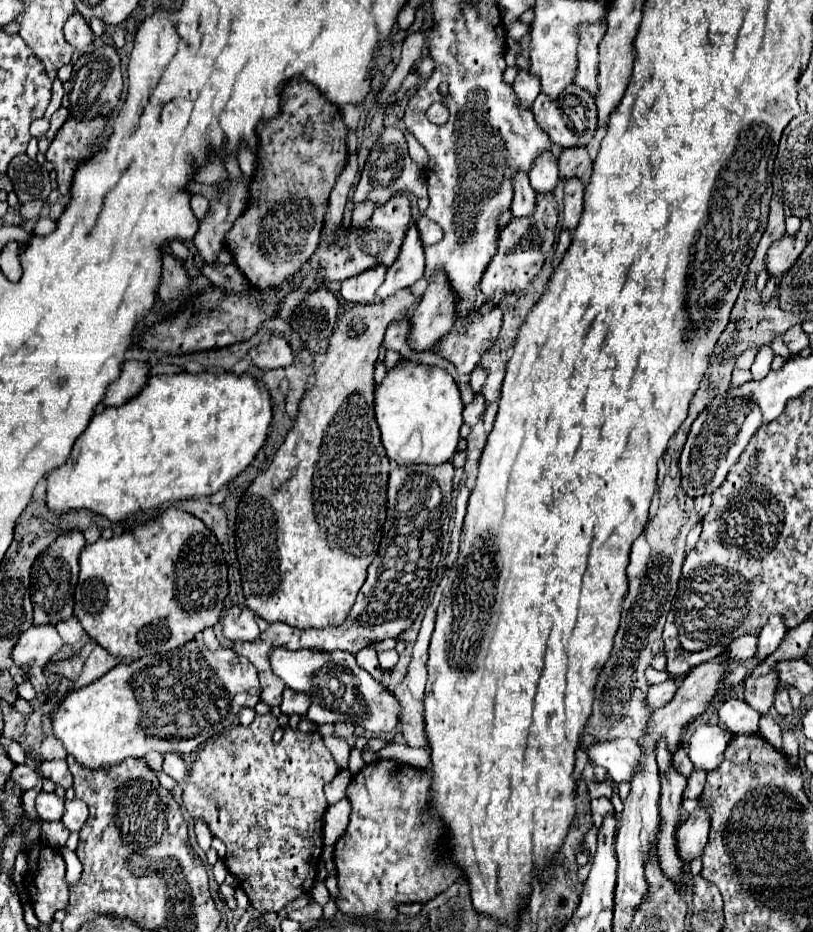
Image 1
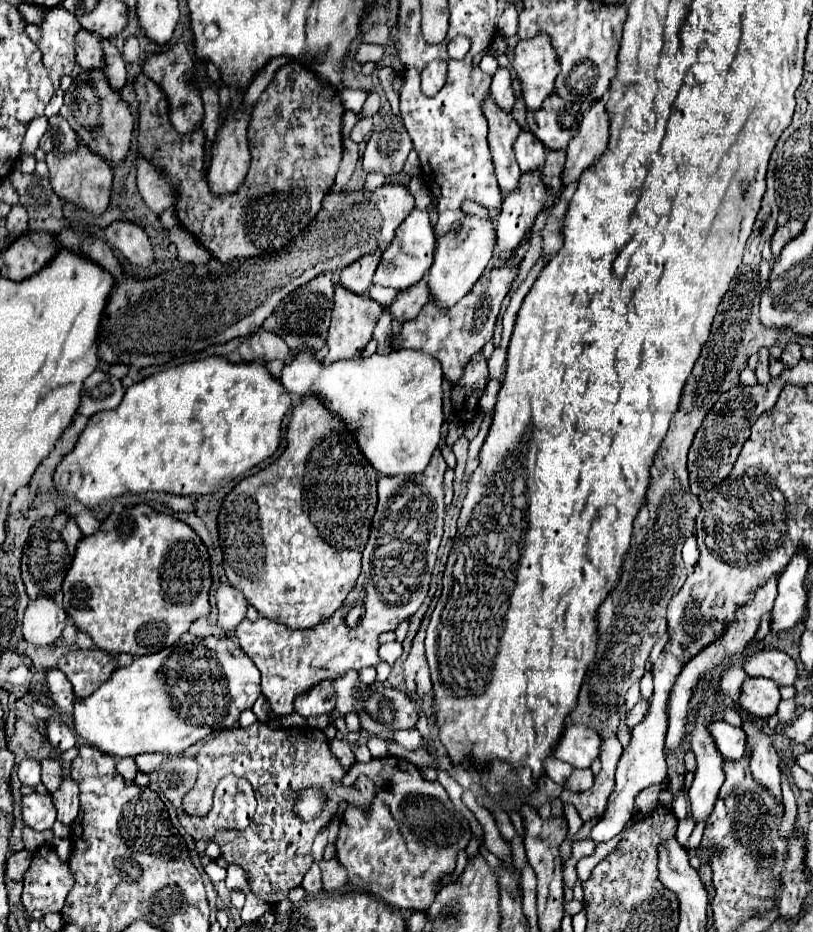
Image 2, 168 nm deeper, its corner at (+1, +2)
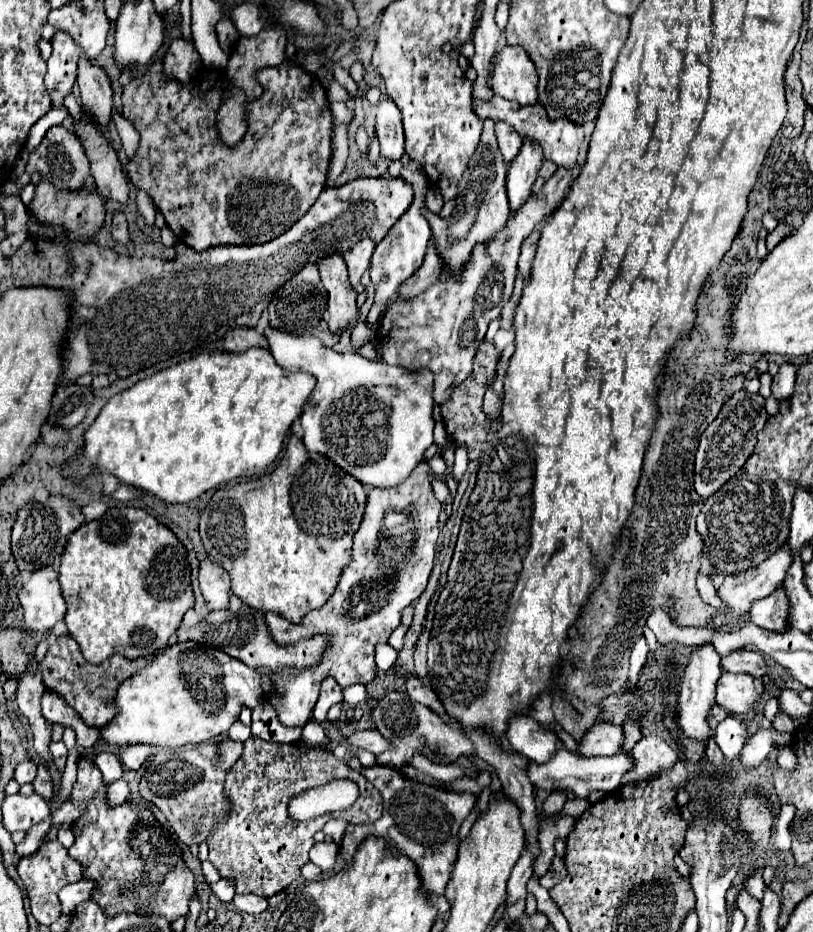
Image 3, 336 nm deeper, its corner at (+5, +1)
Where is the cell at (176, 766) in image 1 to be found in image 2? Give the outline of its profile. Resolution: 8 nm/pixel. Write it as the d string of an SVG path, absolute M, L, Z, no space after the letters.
M143 753L135 757L139 771L145 771L145 773L155 773L157 767L163 763L163 759L165 759L163 753Z

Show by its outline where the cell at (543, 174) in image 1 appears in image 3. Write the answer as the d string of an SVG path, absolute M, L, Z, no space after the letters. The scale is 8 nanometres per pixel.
M505 122L495 124L495 136L497 136L497 144L499 144L501 154L503 154L505 162L509 164L513 160L513 156L517 154L517 150L521 150L521 136L513 126L509 126Z

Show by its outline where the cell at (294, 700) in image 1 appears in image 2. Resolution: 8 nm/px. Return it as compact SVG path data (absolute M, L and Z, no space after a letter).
M329 681L317 683L309 691L295 697L293 703L295 713L303 717L315 717L315 715L327 715L333 711L333 687Z

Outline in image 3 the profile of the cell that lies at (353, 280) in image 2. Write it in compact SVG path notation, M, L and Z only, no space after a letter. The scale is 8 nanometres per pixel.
M363 238L363 240L359 240L353 248L349 248L343 254L345 256L345 262L347 262L347 268L349 268L349 282L351 282L351 286L355 286L355 288L359 286L359 278L369 268L373 250L375 250L373 240Z

